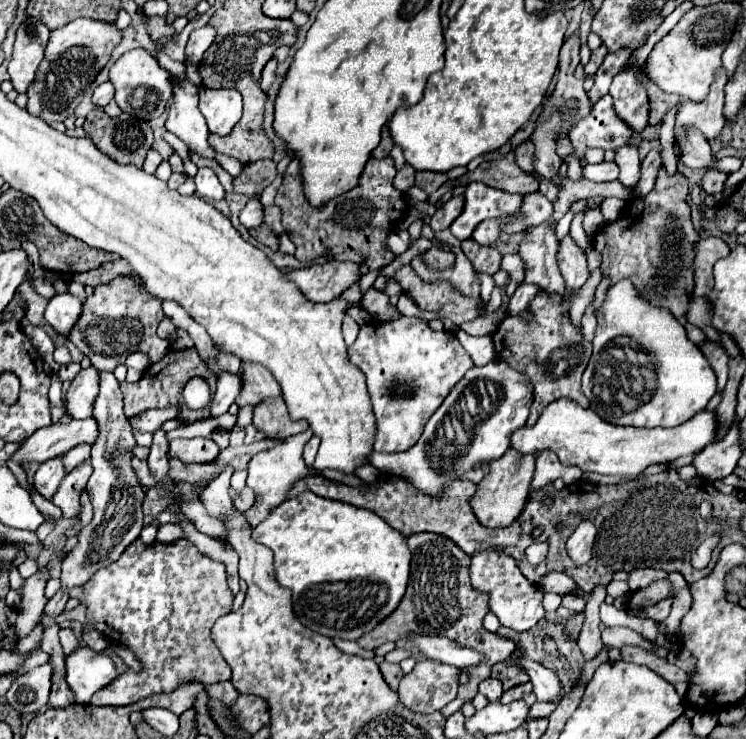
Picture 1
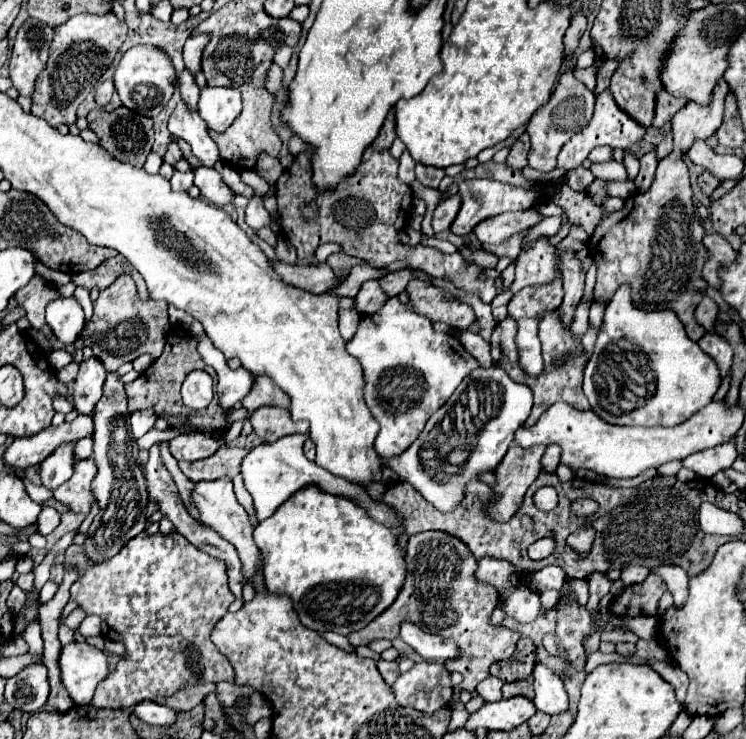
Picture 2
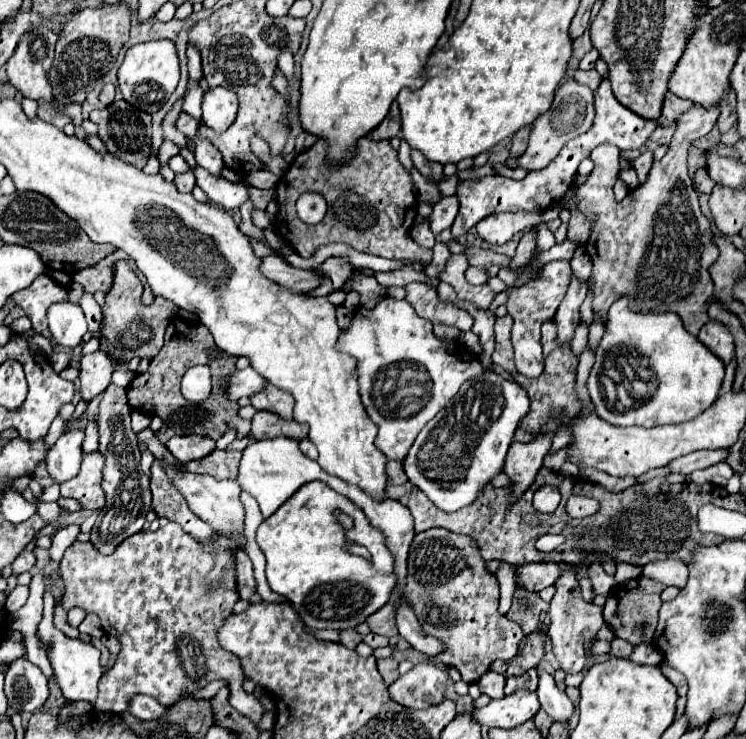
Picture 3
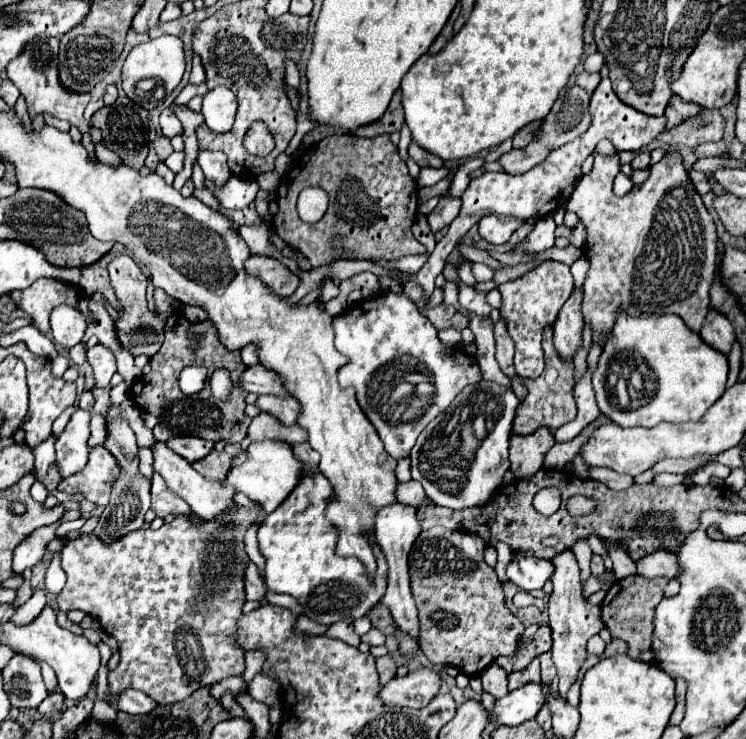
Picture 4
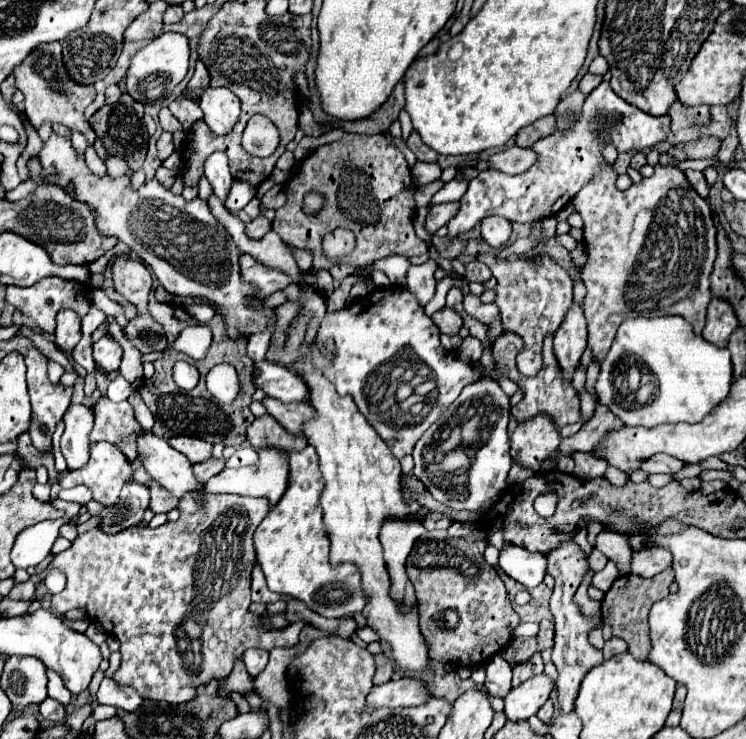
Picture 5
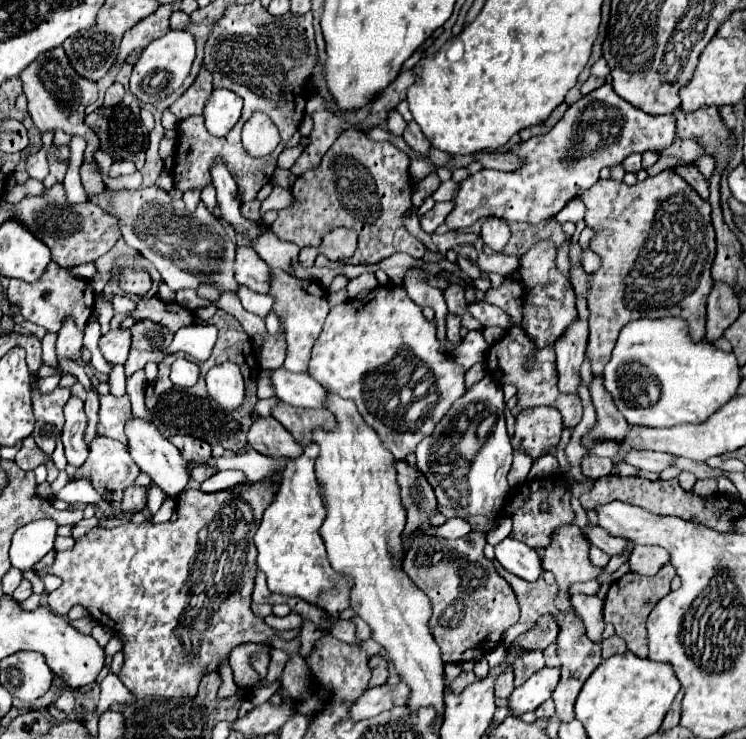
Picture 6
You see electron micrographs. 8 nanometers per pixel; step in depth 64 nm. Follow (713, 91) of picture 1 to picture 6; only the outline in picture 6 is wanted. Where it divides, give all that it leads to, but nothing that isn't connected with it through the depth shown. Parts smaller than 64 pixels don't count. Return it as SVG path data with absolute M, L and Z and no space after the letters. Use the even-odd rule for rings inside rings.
M672 170L648 176L644 182L636 182L634 186L626 186L612 178L600 178L592 188L580 194L580 200L586 206L584 222L594 230L590 250L600 256L600 268L588 278L590 338L586 356L592 362L592 372L602 374L620 328L636 318L682 316L690 326L692 340L702 340L706 324L706 298L712 290L710 268L716 256L710 204Z

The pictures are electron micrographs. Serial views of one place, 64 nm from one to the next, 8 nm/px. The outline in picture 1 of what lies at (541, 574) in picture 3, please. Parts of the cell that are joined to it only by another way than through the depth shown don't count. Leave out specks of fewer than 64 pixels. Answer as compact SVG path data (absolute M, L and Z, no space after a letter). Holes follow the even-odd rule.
M550 572L550 576L544 576L542 588L544 588L544 592L554 592L554 594L560 594L560 596L580 592L576 582L564 572Z

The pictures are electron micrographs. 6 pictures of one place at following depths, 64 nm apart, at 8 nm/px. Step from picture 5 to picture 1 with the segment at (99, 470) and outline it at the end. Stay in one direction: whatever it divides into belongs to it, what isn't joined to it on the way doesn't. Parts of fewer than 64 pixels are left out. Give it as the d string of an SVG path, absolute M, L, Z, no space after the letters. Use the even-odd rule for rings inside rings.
M86 460L84 464L76 466L70 474L64 476L56 496L52 498L52 502L62 510L62 518L78 516L78 512L80 512L80 492L86 488L90 474L92 474L92 466L90 466L90 460Z

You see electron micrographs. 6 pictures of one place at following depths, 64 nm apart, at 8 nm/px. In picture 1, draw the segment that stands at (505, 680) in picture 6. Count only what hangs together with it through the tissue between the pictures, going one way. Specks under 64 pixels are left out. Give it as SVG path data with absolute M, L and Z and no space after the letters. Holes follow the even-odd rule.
M486 678L480 682L480 694L484 694L490 702L500 700L502 696L502 682L496 678Z

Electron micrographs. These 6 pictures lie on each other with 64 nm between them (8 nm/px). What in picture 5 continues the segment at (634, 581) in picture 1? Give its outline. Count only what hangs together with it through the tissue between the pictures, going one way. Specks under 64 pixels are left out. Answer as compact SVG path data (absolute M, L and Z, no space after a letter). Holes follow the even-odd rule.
M600 532L596 538L596 548L606 554L616 566L620 574L630 572L630 560L632 560L632 550L628 548L628 538L624 534L616 532Z

